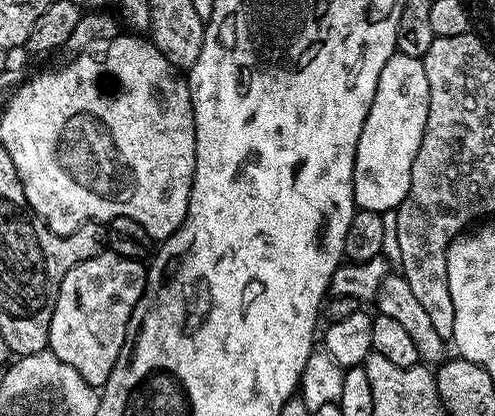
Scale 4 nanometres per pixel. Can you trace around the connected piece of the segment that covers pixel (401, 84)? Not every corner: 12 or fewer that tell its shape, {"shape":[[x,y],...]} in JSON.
{"shape":[[395,52],[356,144],[357,210],[395,211],[428,122],[423,60]]}

